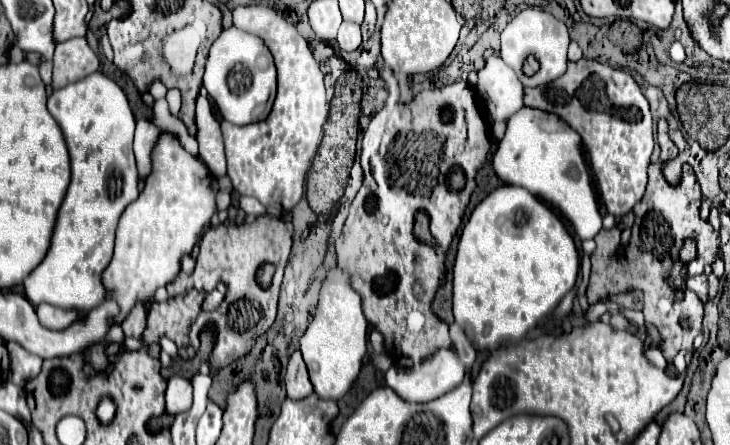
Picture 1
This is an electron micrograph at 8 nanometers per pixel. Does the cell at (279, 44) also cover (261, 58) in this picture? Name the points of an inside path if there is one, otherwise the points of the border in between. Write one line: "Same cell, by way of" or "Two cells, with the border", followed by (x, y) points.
Two cells, with the border (234, 25), (236, 28), (258, 35), (258, 38), (262, 38), (270, 49), (274, 57), (279, 82), (276, 98)

